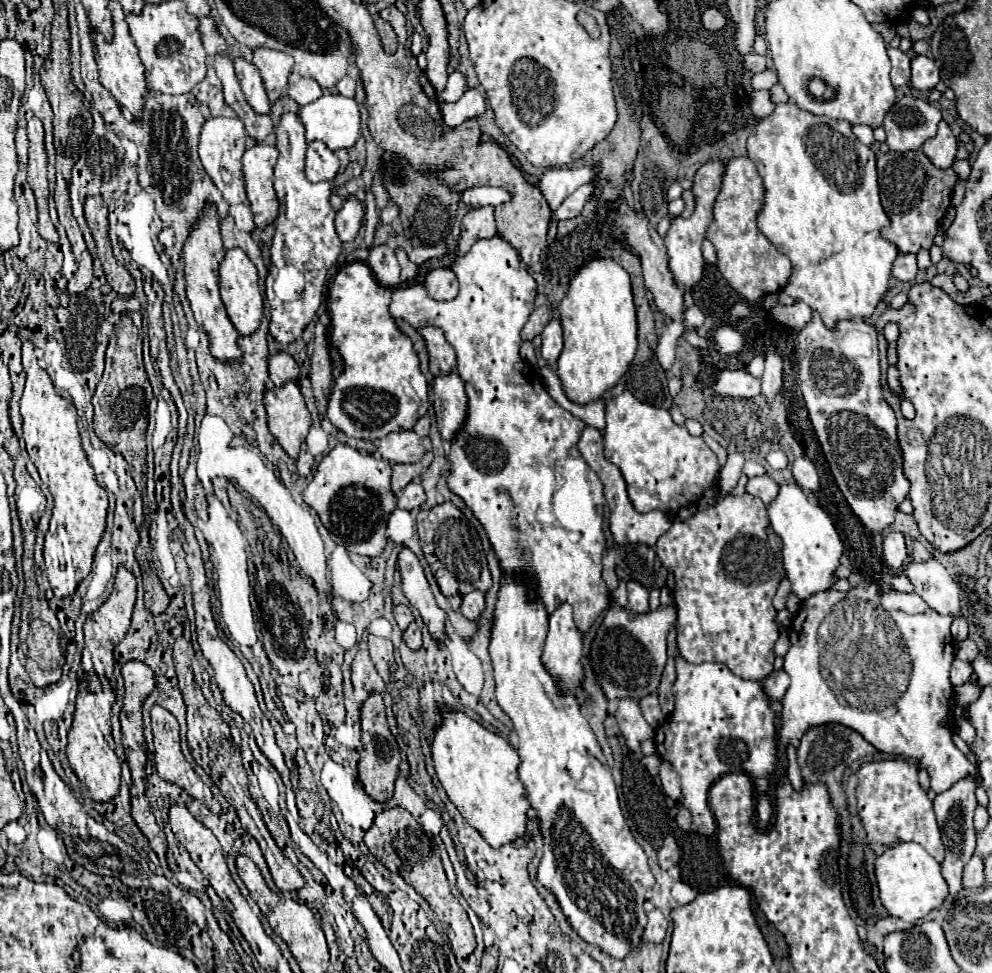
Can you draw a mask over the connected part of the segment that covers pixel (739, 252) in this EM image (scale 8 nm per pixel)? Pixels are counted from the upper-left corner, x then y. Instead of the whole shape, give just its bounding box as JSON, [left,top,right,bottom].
[706,157,792,303]

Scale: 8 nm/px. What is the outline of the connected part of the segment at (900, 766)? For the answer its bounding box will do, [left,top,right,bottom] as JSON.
[858,759,944,863]

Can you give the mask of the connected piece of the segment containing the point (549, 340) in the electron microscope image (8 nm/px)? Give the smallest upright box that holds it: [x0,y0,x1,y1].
[542,319,562,367]

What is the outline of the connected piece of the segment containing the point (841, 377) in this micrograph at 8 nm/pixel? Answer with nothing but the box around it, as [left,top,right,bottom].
[796,311,908,533]

